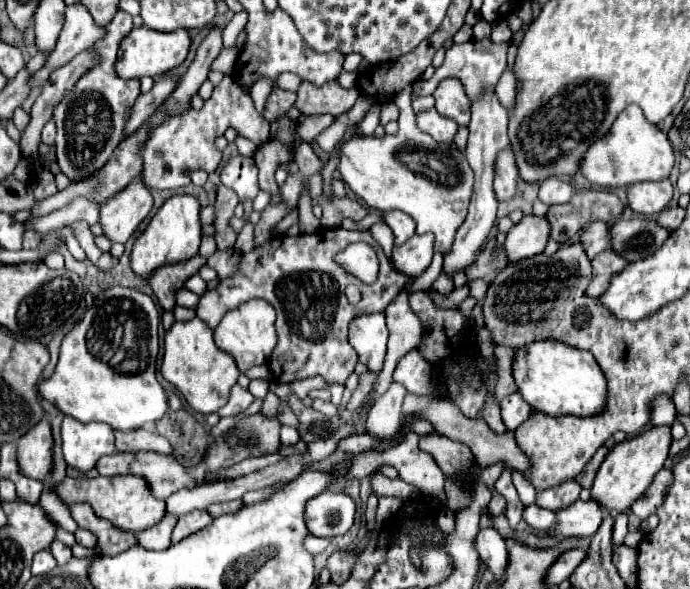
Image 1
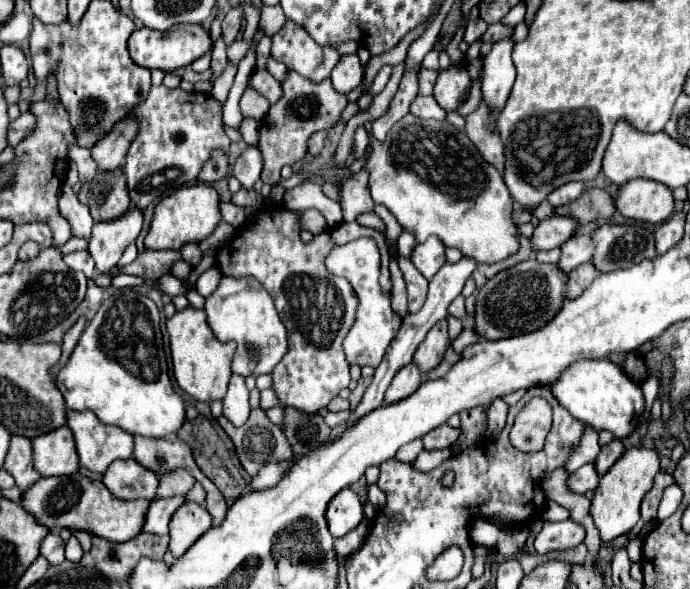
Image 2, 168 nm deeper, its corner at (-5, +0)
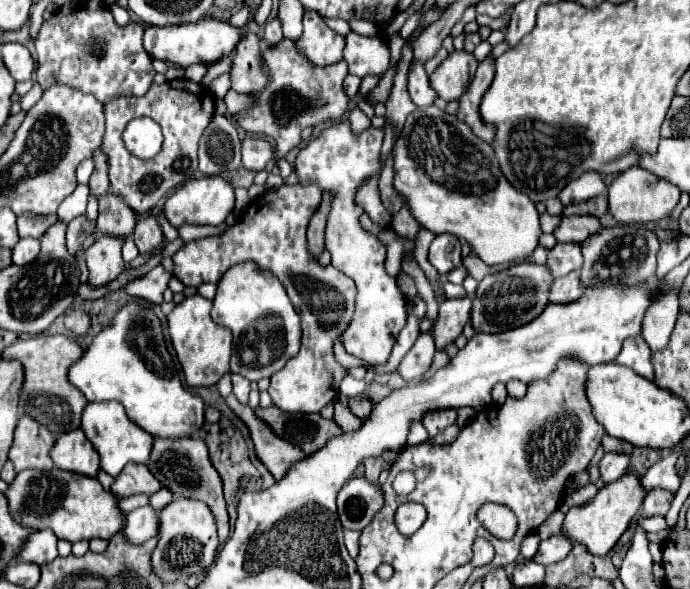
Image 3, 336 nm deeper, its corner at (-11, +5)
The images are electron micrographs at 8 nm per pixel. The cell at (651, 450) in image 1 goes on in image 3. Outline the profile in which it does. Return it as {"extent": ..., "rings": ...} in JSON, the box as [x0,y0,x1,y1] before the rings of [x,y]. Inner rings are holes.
{"extent":[560,475,644,557],"rings":[[[624,475],[618,481],[608,483],[604,489],[596,493],[592,501],[588,501],[582,507],[572,507],[562,523],[560,533],[576,543],[582,543],[592,555],[604,557],[620,539],[620,535],[628,529],[628,523],[638,513],[644,501],[644,489],[640,487],[640,481],[636,475]]]}

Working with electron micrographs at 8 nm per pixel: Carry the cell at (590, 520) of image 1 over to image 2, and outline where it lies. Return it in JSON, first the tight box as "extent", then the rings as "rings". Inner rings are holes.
{"extent":[534,518,586,554],"rings":[[[572,518],[562,522],[544,522],[542,530],[534,540],[534,548],[538,554],[546,554],[552,550],[568,550],[582,544],[586,538],[586,528]]]}

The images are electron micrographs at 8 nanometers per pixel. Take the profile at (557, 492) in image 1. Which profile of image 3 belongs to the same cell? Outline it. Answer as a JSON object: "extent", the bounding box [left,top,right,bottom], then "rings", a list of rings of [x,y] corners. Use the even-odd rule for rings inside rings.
{"extent":[598,453,630,483],"rings":[[[606,453],[600,459],[598,465],[600,465],[600,477],[606,483],[610,483],[610,481],[616,481],[622,475],[626,475],[626,471],[630,467],[630,455],[624,455],[624,453]]]}

